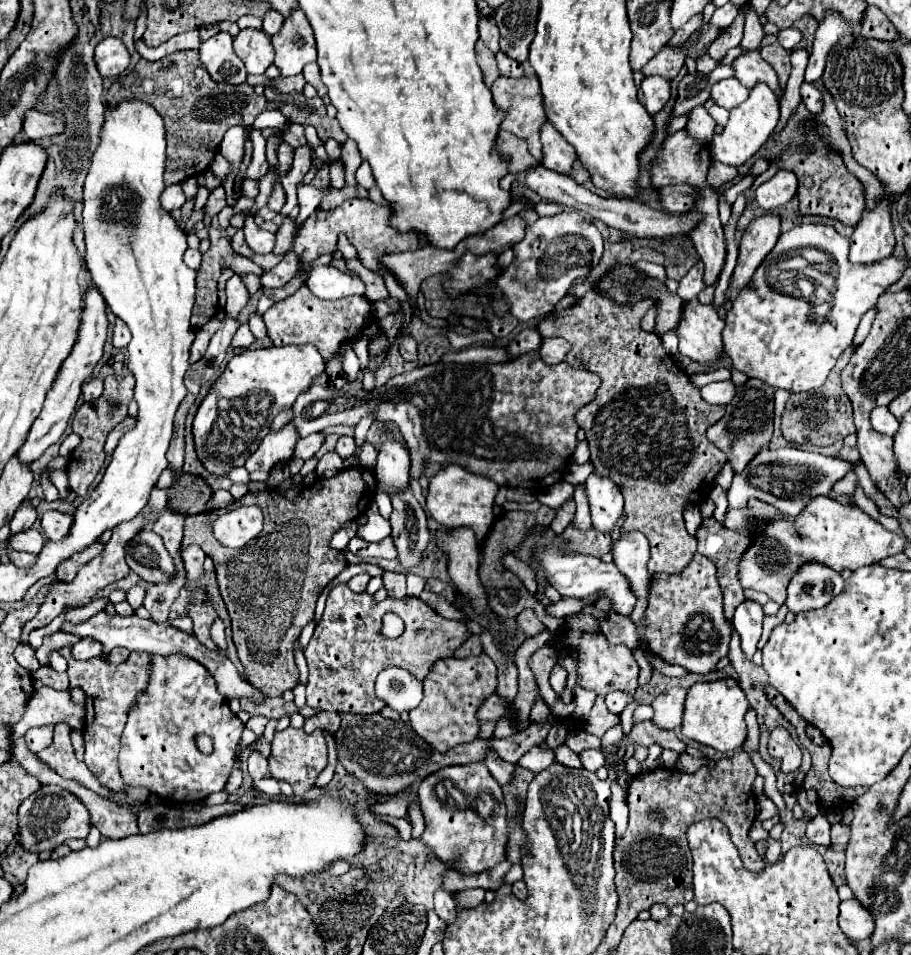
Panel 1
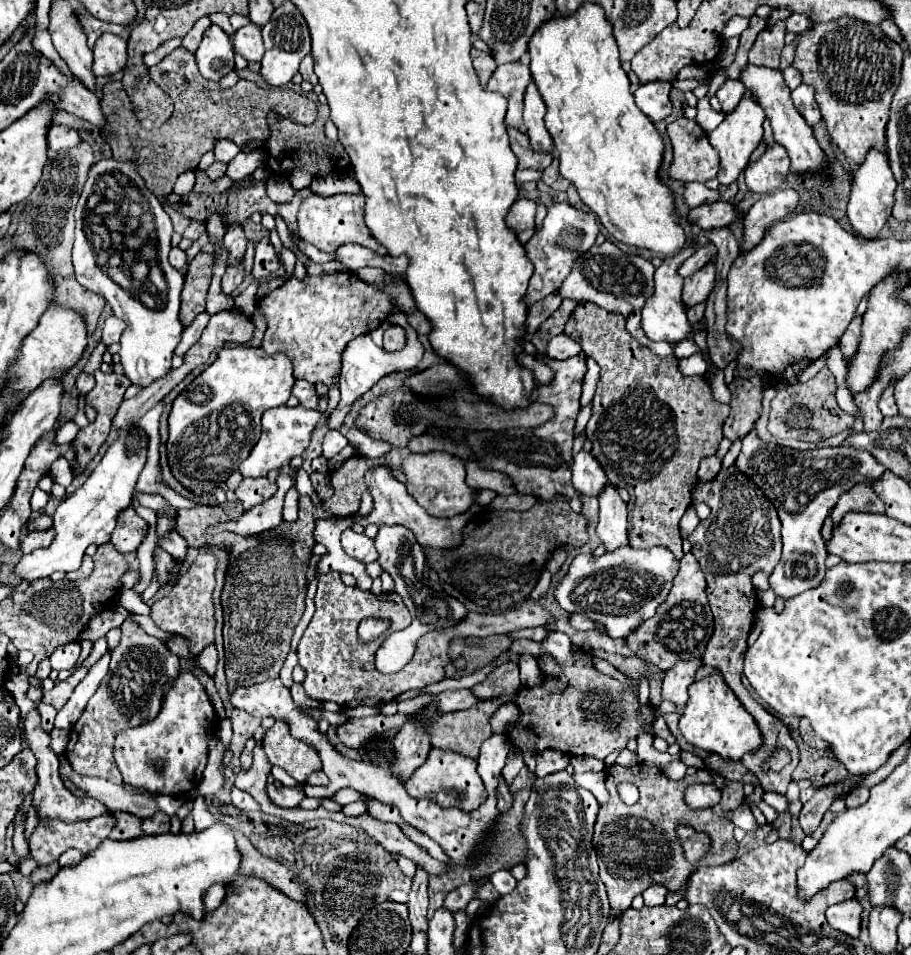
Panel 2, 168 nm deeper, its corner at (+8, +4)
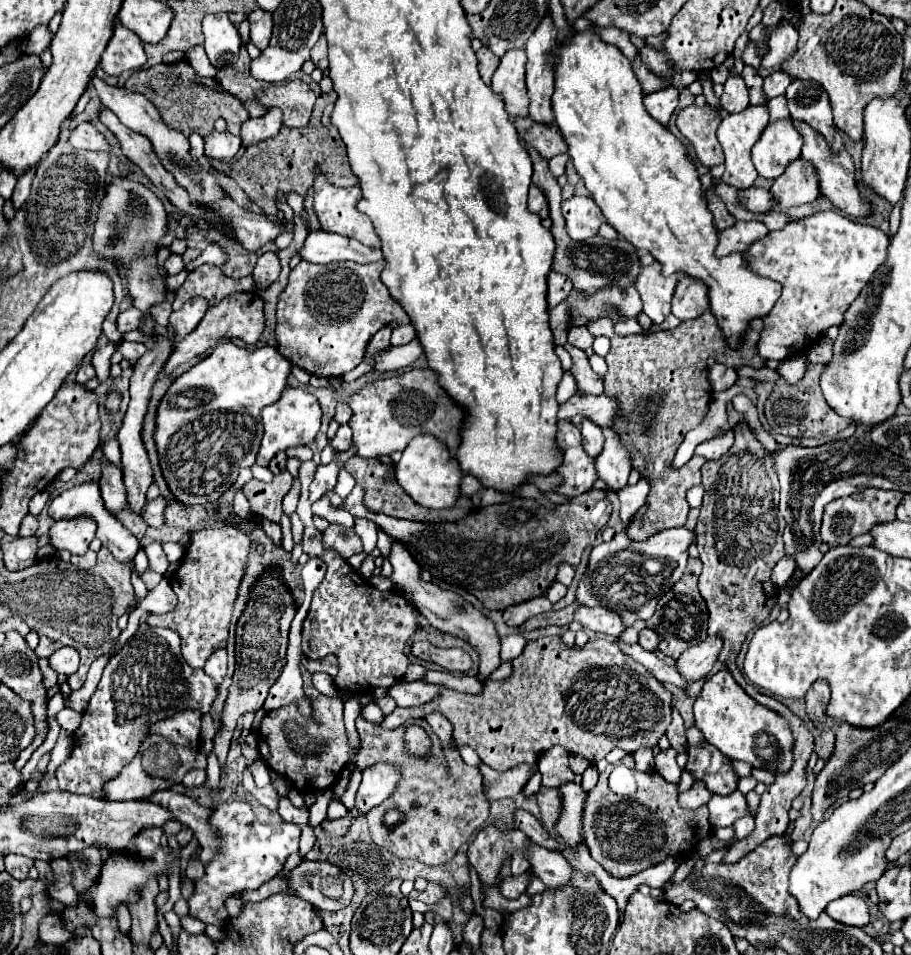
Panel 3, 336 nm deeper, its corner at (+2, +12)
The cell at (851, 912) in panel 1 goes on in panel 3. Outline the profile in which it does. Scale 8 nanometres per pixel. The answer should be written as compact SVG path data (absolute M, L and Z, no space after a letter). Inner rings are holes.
M844 895L840 899L834 899L828 907L826 913L836 919L838 923L854 925L854 927L864 927L870 923L868 917L868 901L856 895Z

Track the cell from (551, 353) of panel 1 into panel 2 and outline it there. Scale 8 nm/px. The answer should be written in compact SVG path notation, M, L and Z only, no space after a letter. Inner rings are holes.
M564 333L556 335L548 343L548 357L552 357L552 359L568 359L574 355L582 355L582 347L580 347L580 343L576 343L574 339L570 339Z

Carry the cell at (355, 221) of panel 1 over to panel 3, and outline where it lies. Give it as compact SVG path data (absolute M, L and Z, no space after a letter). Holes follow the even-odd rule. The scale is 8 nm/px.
M318 175L314 181L314 211L316 211L316 217L320 221L322 231L354 237L368 247L380 247L380 239L372 227L370 219L356 209L356 203L360 199L362 199L360 187L334 187L328 183L328 179L324 175Z

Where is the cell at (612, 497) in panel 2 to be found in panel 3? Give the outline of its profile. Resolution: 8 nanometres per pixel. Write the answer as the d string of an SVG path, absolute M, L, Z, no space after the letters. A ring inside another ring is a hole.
M602 428L604 431L604 449L602 455L596 459L596 471L598 477L606 483L608 489L618 491L628 485L628 475L630 475L630 455L622 451L622 445L618 443L618 437L614 435L612 429Z

